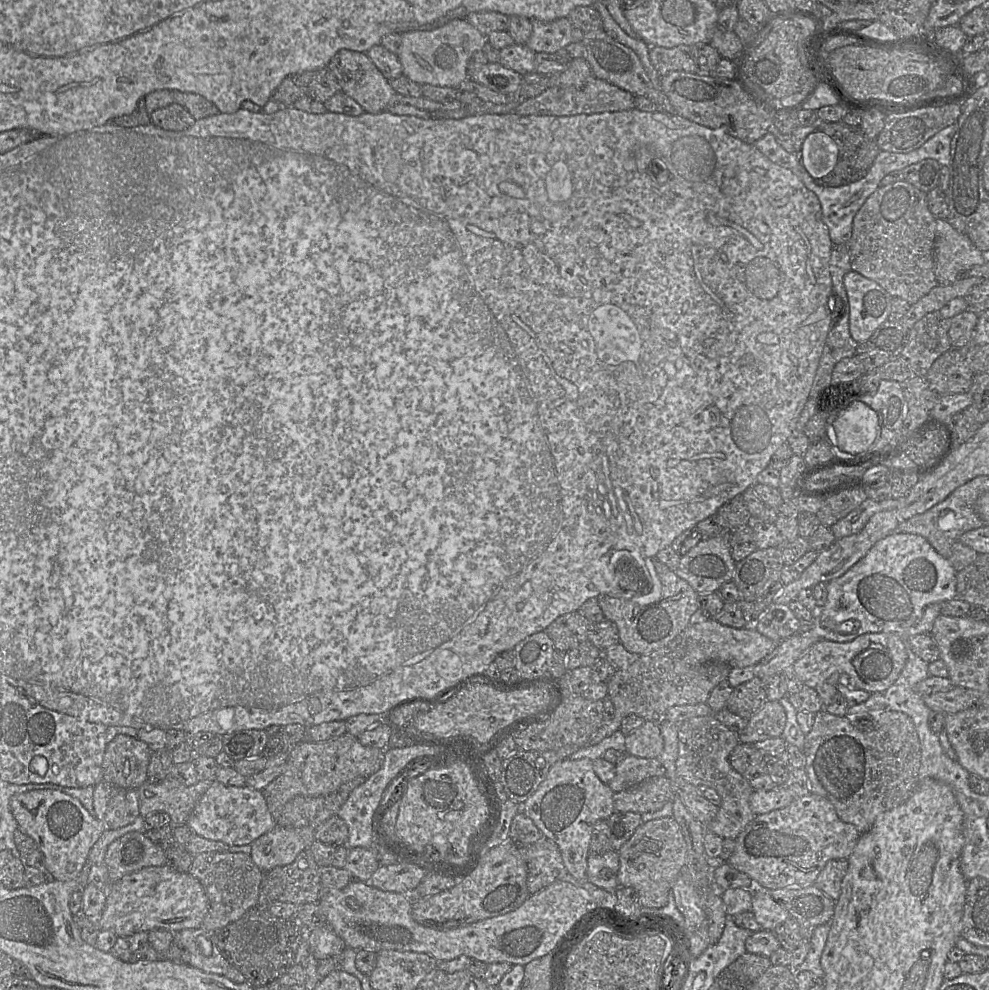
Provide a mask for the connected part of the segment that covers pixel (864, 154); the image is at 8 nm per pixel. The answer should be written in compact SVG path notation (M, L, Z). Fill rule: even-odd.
M819 119L811 126L831 137L837 146L837 159L833 169L820 178L814 178L814 184L820 187L838 188L859 181L866 175L881 151L876 139L868 137L859 126L851 126L842 121L824 122Z

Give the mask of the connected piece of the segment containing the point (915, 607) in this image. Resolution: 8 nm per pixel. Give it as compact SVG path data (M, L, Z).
M892 533L876 544L844 575L827 584L828 598L823 607L813 612L813 635L832 642L850 642L865 633L906 633L921 620L924 609L932 603L943 603L956 597L956 571L922 536Z

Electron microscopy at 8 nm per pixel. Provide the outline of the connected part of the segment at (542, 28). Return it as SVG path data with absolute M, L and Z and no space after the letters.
M567 17L550 22L529 20L532 33L525 45L536 53L556 53L570 43L581 41L584 37L584 32L574 26Z

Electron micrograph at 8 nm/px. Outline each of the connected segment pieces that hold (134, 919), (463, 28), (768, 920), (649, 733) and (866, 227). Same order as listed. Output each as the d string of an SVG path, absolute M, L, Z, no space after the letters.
M168 865L150 866L110 883L106 906L95 920L99 930L108 930L128 938L138 932L165 929L176 933L201 927L208 910L208 898L202 884L188 872L178 872Z
M456 18L432 30L401 33L398 57L403 75L420 86L429 84L457 88L468 78L467 65L471 56L482 50L486 43L487 35L483 35L464 18Z
M752 889L751 912L762 929L773 930L790 915L768 891L771 890Z
M645 721L625 737L626 753L640 758L658 758L664 748L660 724Z
M899 180L887 185L879 186L864 202L861 208L858 210L853 219L852 235L847 243L849 250L849 259L851 269L860 273L864 277L875 281L883 289L885 289L892 297L899 297L906 300L911 305L916 303L920 298L926 295L933 287L939 284L936 280L934 273L934 247L935 247L935 231L936 231L936 219L931 213L928 200L927 192L924 192L914 185L910 184L905 180Z

